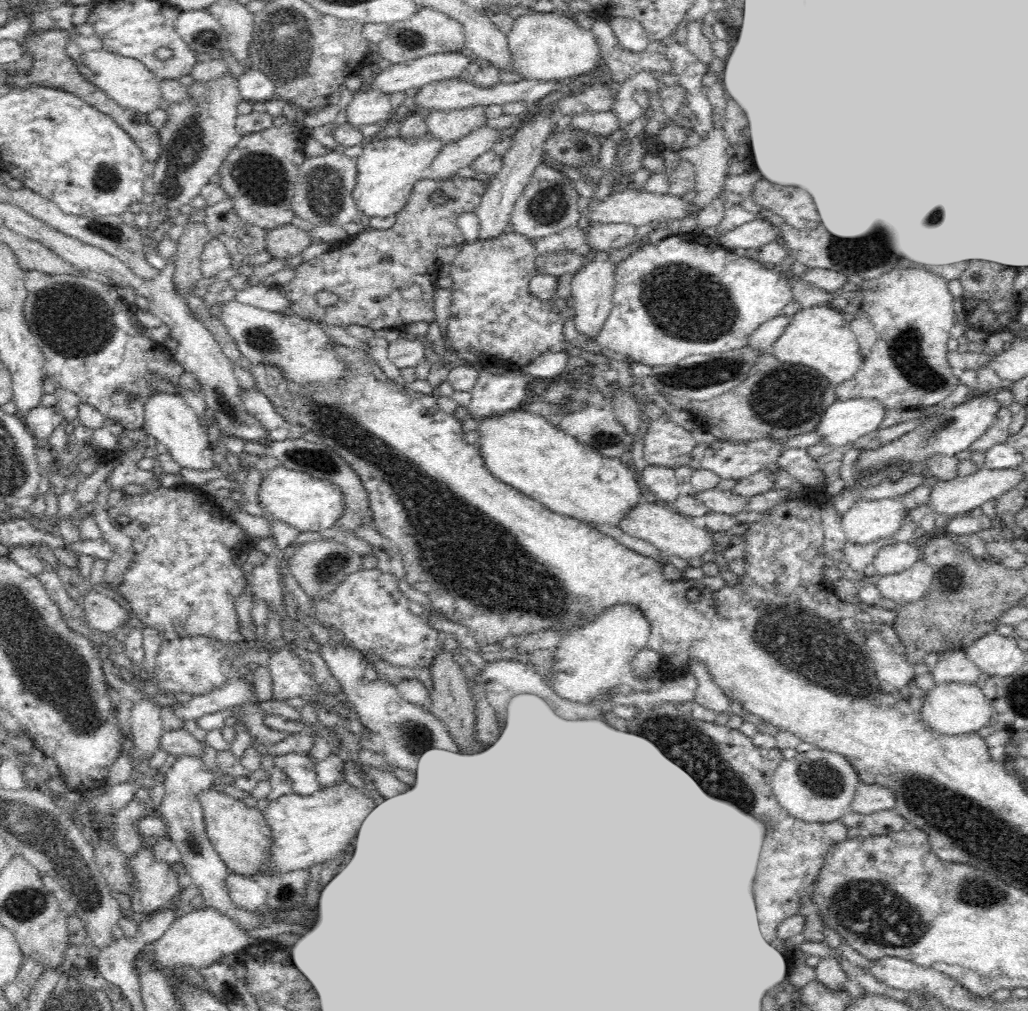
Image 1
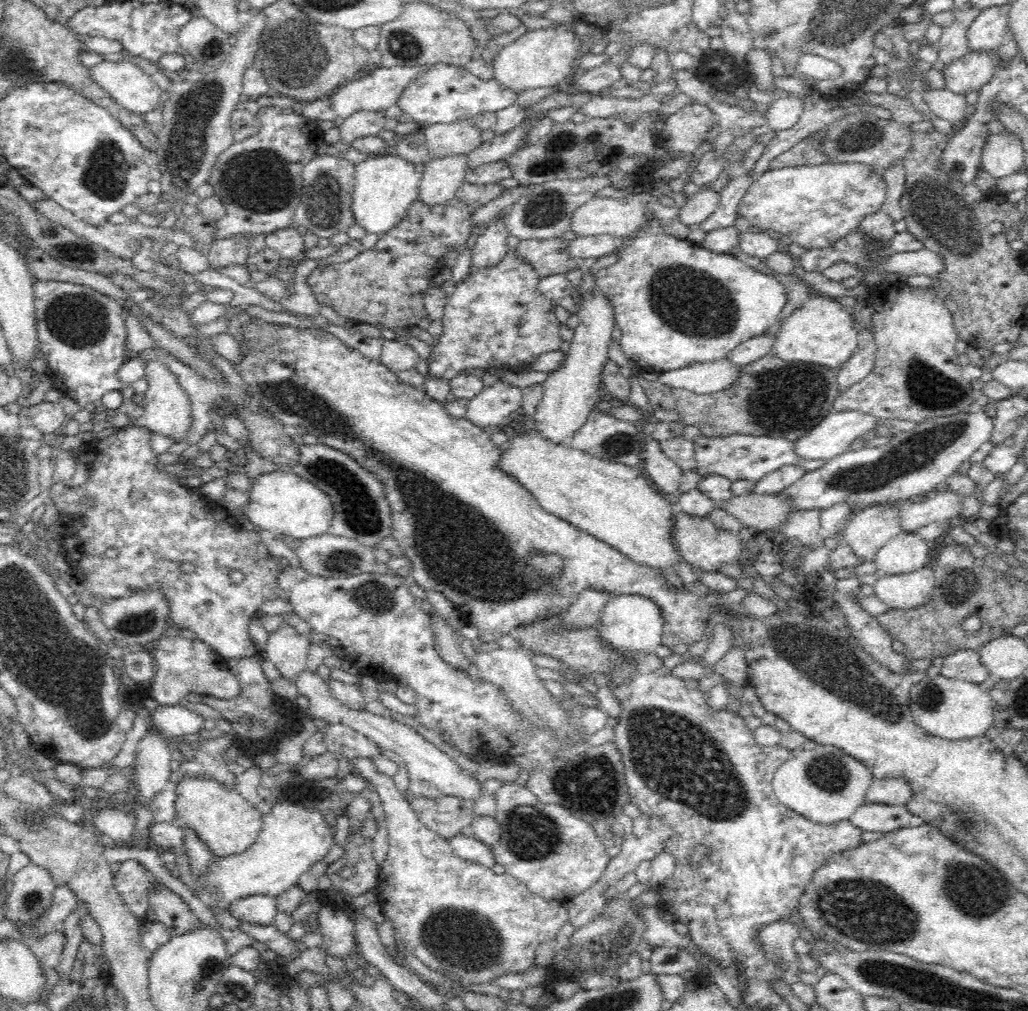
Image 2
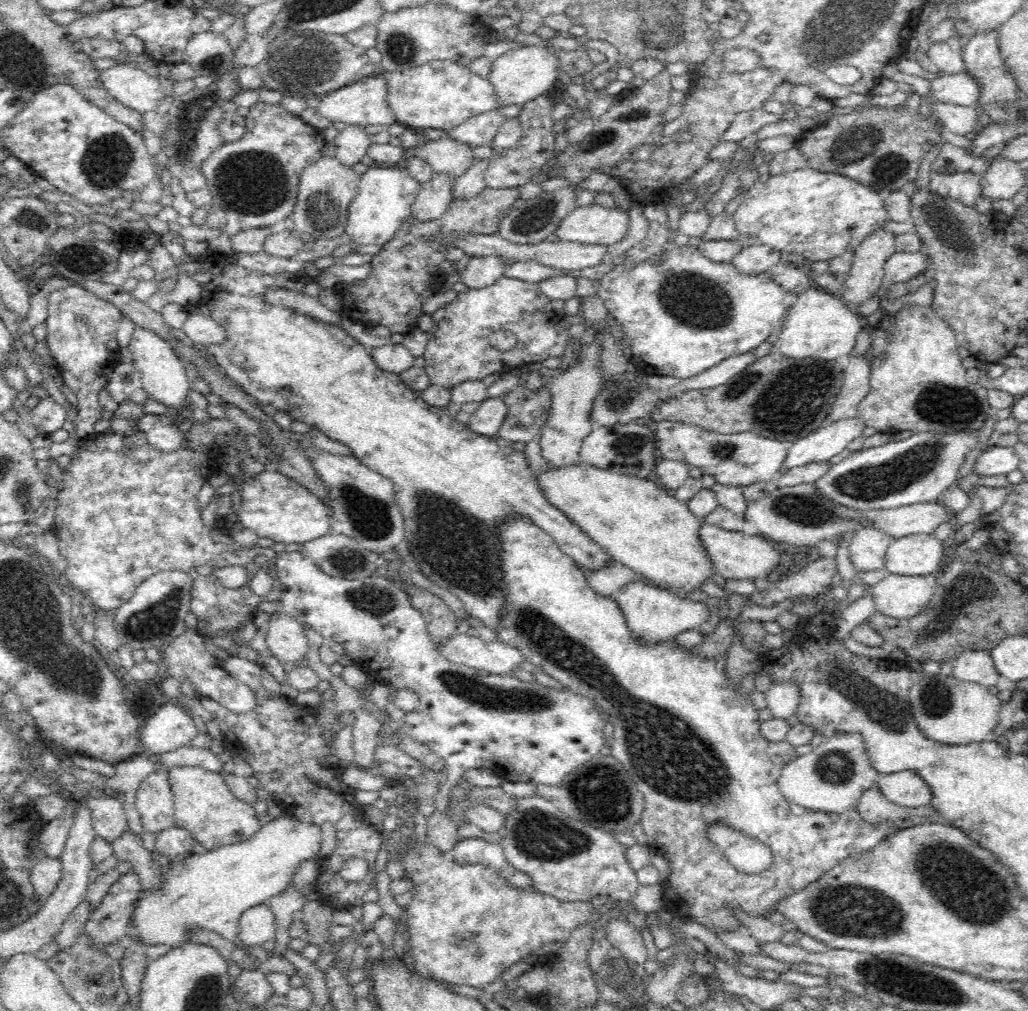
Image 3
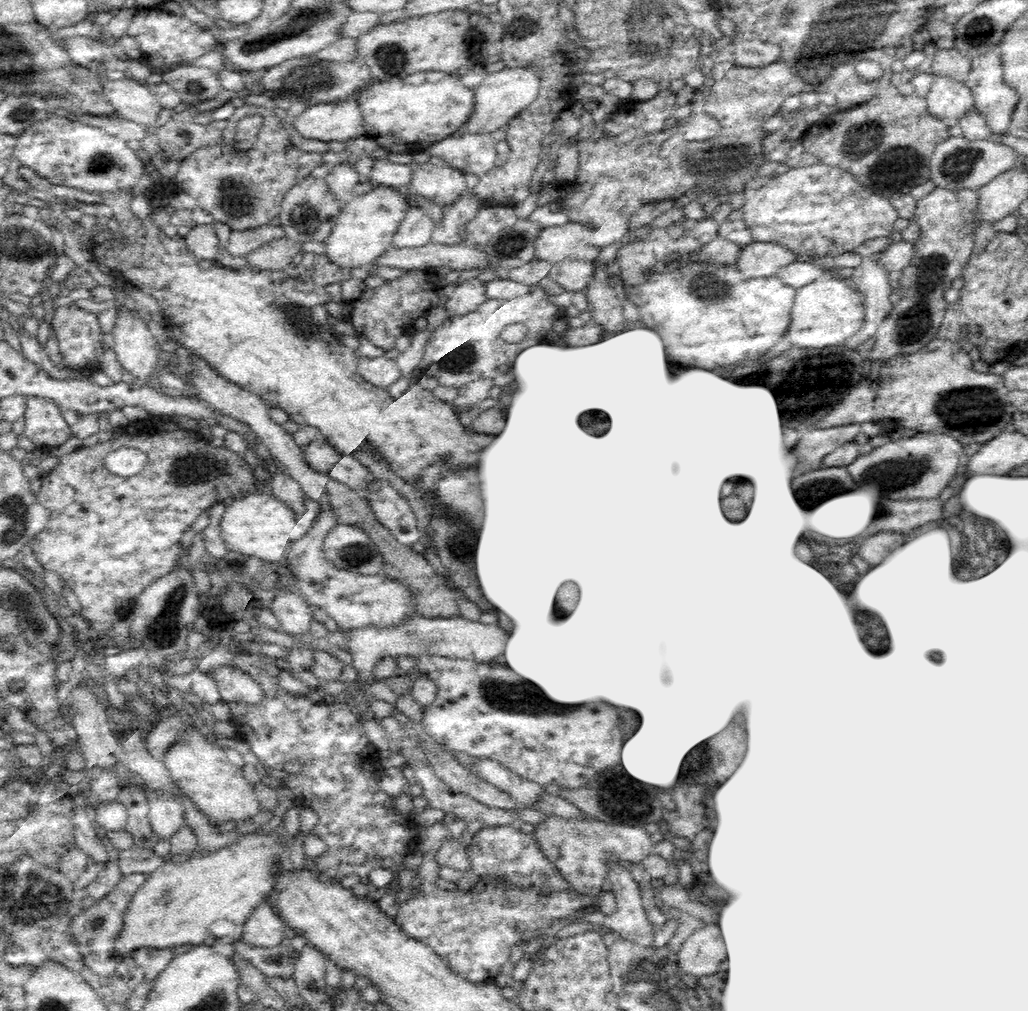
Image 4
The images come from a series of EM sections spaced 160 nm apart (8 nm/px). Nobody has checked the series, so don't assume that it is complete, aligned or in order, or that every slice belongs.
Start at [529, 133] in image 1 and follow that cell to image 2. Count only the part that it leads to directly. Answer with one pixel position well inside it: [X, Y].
[491, 249]

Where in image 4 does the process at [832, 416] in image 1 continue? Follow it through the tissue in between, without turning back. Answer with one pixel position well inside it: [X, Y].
[808, 455]

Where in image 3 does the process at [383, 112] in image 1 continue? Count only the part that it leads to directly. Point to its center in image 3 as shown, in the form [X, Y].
[352, 144]

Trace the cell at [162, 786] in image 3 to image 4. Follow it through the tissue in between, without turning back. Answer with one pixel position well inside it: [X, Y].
[166, 814]

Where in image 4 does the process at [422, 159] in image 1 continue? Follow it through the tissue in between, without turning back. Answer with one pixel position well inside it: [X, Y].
[366, 228]

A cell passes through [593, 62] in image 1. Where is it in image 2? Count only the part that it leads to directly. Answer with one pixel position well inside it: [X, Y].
[541, 59]

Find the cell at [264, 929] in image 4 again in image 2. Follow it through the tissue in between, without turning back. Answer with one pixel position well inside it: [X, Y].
[256, 910]

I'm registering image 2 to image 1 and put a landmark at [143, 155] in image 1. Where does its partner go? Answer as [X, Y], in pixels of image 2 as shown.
[143, 155]

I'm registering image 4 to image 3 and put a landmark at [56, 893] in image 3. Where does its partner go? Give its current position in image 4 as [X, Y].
[66, 882]

